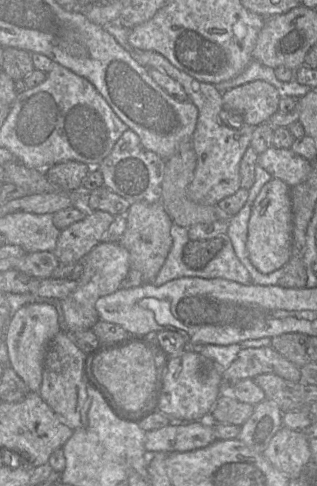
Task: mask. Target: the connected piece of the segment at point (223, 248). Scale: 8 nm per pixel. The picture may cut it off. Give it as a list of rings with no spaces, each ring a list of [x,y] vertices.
[[[176,223],[172,224],[170,233],[172,246],[165,263],[153,281],[154,285],[161,286],[168,281],[181,277],[223,278],[243,285],[252,283],[247,269],[236,256],[232,242],[226,234],[212,239],[192,241],[188,237],[188,228]]]

